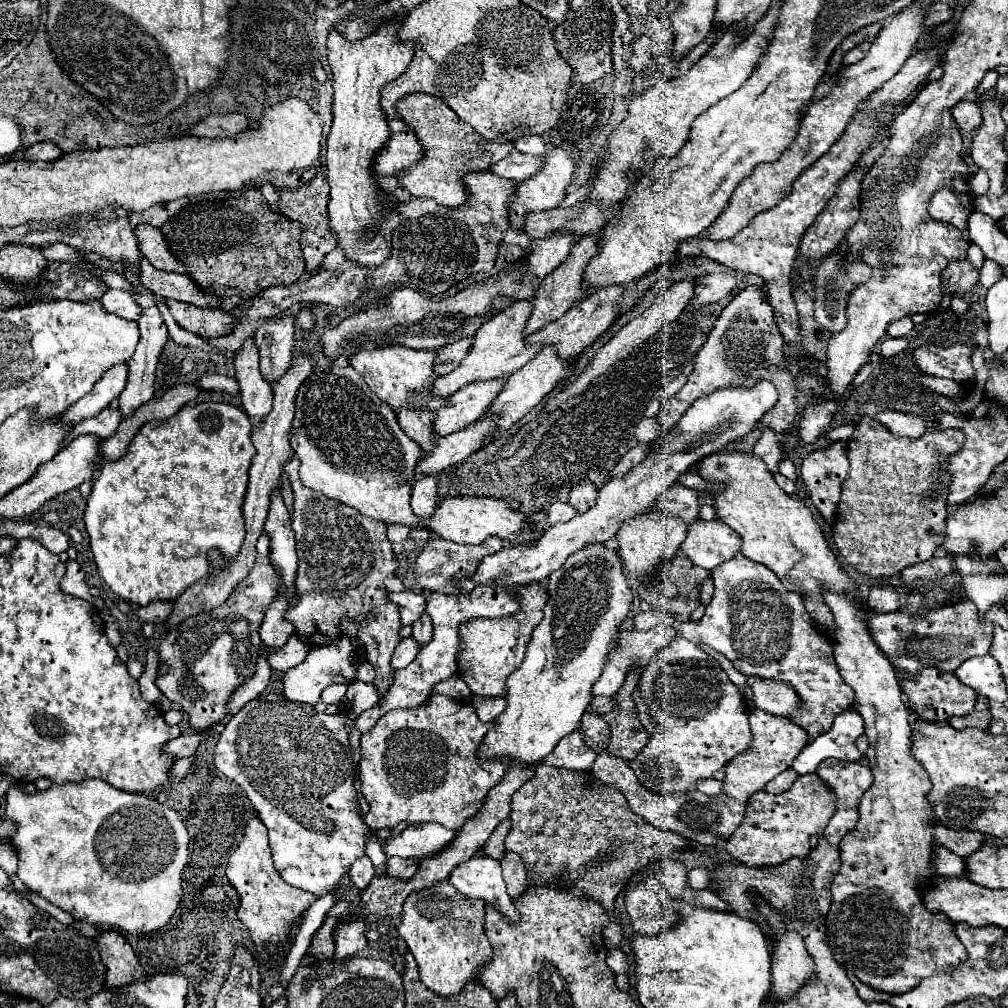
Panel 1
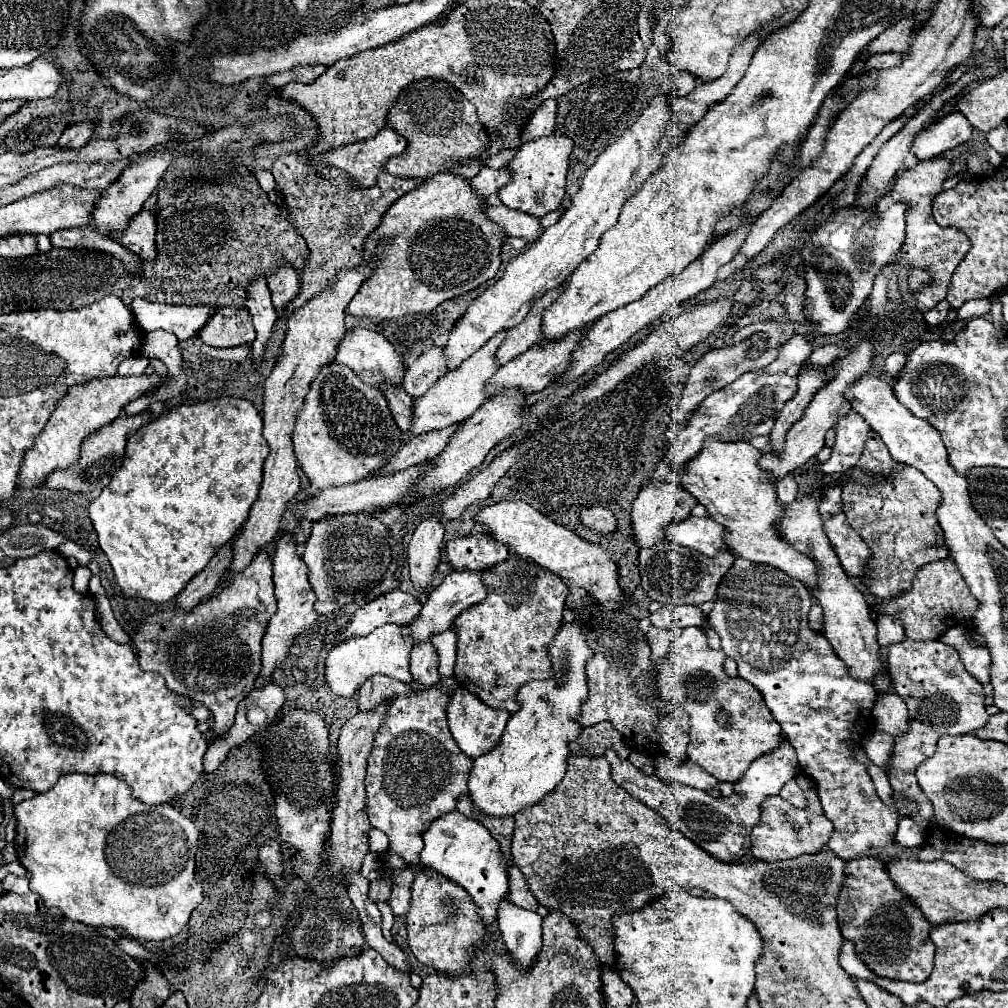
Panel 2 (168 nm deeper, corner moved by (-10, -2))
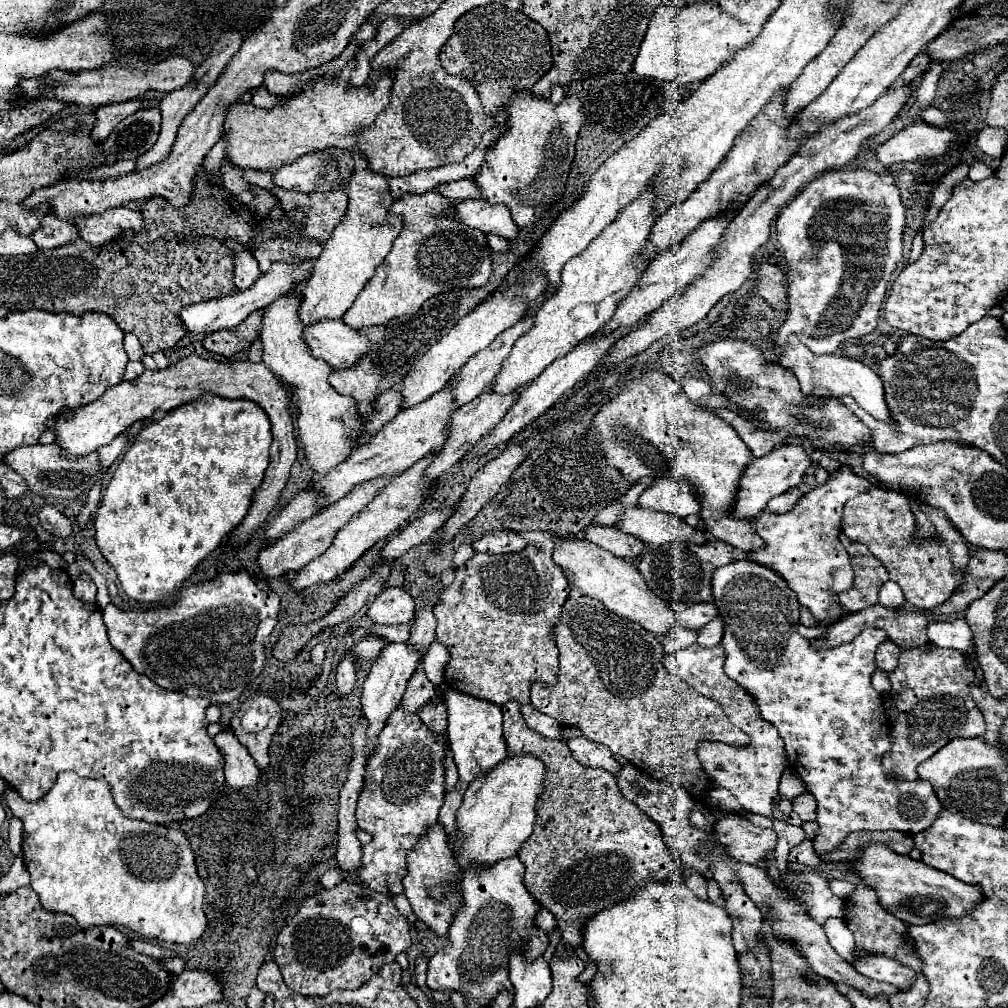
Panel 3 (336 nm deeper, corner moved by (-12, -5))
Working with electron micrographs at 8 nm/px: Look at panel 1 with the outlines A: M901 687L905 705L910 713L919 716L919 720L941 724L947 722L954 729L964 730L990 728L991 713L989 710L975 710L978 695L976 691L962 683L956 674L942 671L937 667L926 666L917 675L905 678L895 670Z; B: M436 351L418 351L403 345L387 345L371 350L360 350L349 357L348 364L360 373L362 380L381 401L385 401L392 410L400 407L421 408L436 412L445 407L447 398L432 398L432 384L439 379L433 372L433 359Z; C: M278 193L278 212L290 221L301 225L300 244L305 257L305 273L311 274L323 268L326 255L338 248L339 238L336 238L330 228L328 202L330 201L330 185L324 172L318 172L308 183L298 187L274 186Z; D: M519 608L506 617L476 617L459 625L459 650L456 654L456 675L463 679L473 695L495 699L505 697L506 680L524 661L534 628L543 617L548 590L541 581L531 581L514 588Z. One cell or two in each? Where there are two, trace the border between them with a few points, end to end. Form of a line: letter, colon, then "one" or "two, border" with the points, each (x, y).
A: two, border (975, 710), (962, 717), (953, 717), (947, 722)
B: one
C: one
D: one

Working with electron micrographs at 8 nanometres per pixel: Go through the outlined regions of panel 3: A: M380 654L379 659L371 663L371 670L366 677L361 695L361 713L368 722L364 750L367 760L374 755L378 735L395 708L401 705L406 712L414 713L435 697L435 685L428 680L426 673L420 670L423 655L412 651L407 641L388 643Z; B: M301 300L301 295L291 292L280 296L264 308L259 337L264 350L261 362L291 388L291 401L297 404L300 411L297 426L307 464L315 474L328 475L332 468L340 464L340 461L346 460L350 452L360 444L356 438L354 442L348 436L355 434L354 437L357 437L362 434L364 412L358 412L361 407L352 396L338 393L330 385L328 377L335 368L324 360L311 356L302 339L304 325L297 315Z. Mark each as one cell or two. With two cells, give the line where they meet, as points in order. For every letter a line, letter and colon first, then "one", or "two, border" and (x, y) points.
A: two, border (419, 670), (407, 680), (406, 687), (399, 701), (400, 704)
B: one

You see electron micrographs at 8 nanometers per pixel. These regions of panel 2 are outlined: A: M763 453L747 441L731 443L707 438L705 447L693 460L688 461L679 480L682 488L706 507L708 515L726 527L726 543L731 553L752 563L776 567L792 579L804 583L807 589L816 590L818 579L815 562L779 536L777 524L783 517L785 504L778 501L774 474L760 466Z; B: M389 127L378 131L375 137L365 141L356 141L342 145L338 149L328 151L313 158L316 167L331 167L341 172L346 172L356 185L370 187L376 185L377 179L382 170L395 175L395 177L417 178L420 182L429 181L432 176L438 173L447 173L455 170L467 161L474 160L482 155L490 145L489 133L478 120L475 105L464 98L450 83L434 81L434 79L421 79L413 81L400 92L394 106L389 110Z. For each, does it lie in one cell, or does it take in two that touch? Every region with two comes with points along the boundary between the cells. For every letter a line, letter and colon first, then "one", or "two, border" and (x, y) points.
A: one
B: two, border (389, 126), (404, 139), (407, 147), (400, 154), (394, 155), (383, 166), (384, 169)

